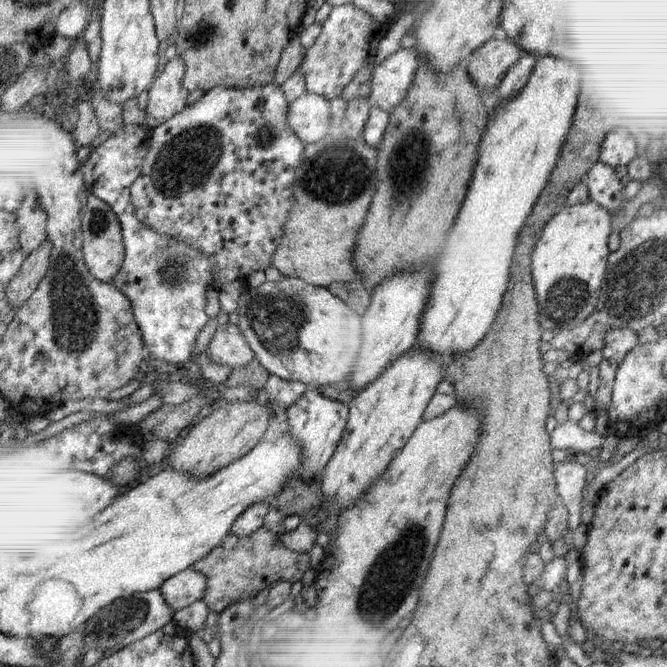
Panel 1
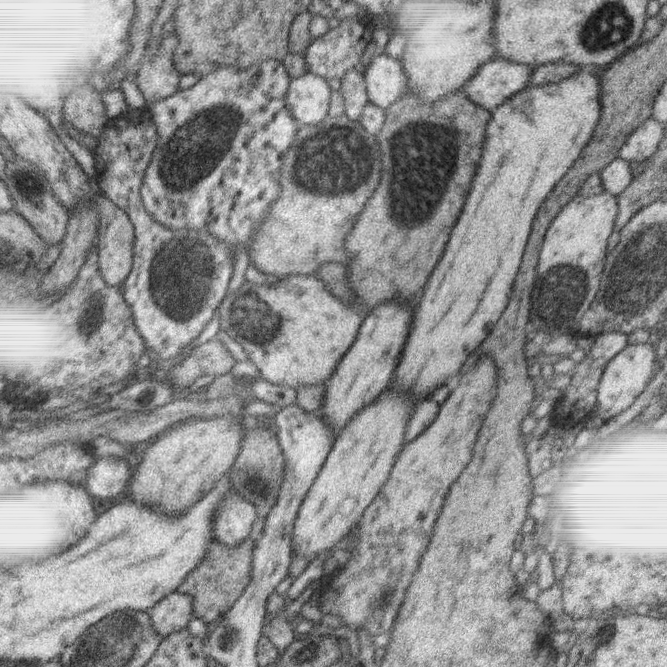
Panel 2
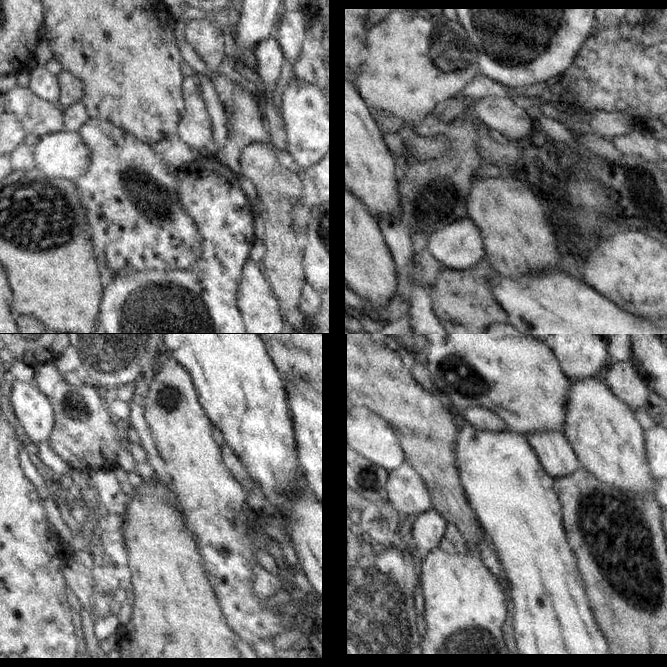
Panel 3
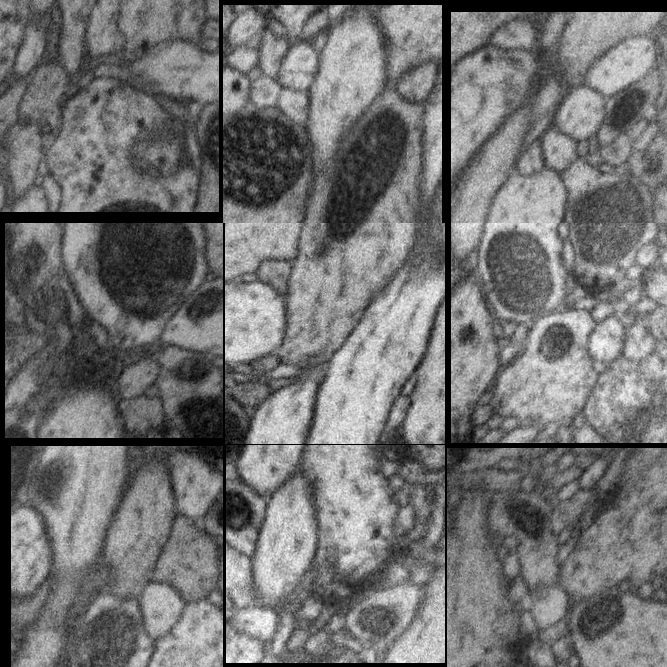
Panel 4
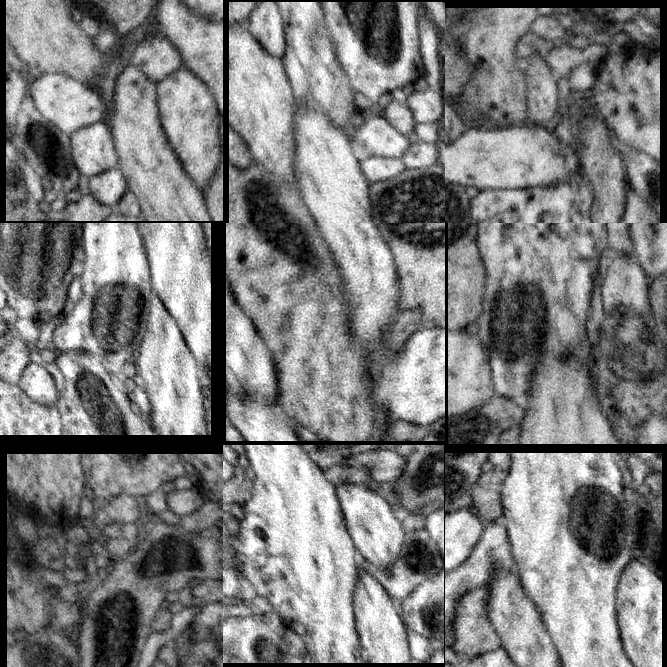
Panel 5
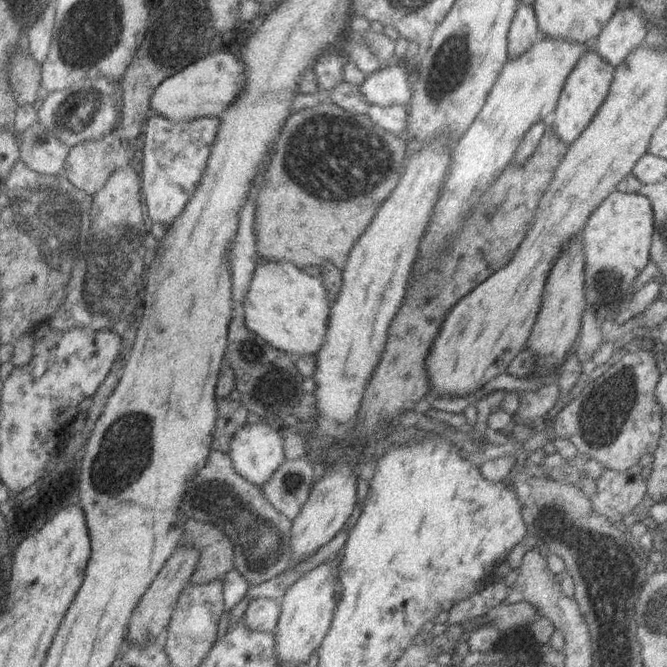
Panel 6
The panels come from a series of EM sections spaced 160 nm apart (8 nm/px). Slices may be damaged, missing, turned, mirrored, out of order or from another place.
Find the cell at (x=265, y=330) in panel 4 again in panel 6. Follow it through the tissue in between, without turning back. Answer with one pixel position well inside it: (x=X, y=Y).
(x=287, y=309)

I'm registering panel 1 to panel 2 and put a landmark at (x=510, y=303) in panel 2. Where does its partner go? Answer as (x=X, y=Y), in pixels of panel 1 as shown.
(x=503, y=316)

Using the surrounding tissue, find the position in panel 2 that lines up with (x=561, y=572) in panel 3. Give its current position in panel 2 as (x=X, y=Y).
(x=480, y=207)

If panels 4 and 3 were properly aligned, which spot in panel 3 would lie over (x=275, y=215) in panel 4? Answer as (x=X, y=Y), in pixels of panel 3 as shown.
(x=29, y=265)

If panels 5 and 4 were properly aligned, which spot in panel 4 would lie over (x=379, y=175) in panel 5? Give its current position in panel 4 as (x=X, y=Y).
(x=290, y=113)

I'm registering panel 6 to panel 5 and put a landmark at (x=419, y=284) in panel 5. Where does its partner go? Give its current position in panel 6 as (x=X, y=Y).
(x=334, y=241)

